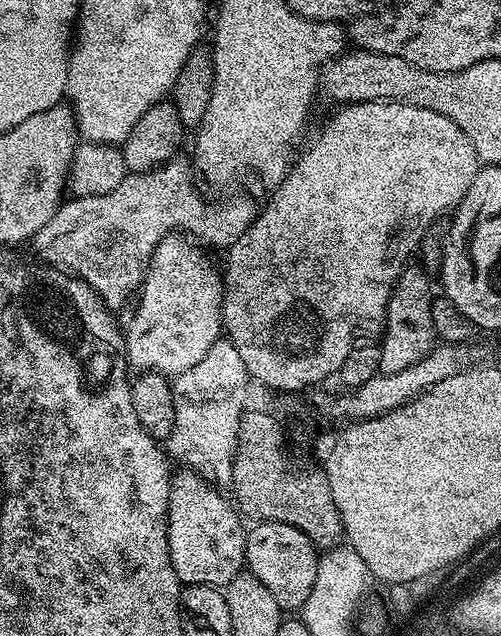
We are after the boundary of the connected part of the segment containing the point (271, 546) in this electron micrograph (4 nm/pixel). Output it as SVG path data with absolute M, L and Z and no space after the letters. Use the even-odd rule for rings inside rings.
M260 521L252 524L246 530L247 546L245 547L245 569L252 573L261 584L268 589L269 595L277 599L280 609L284 611L299 611L305 603L316 582L316 574L320 554L315 545L297 527L289 527L289 523L277 523L276 521Z

